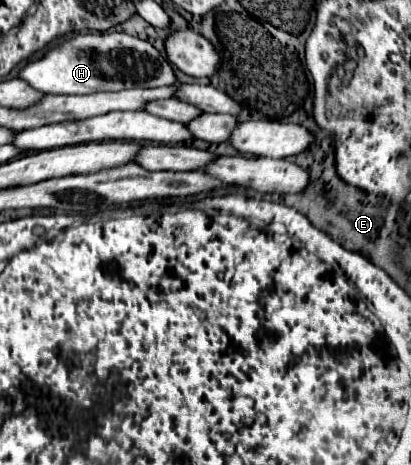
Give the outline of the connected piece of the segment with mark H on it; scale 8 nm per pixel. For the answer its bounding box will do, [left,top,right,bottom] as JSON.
[19,32,177,94]

